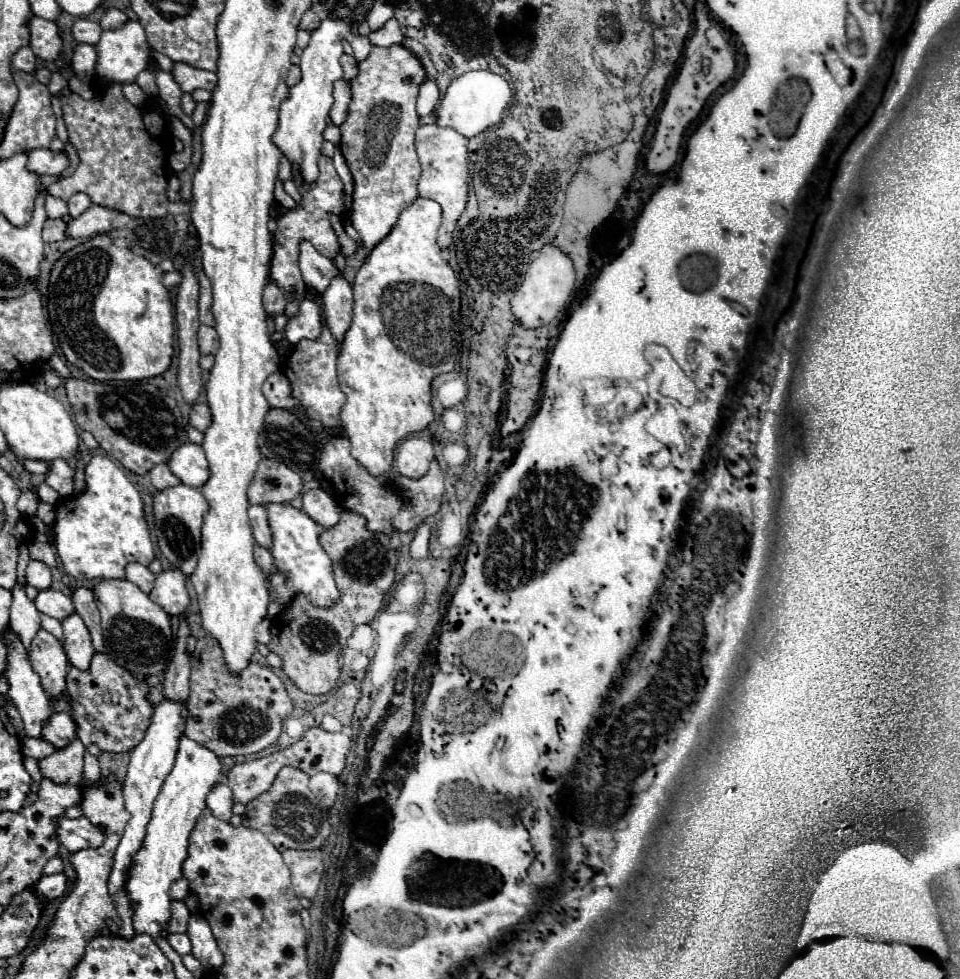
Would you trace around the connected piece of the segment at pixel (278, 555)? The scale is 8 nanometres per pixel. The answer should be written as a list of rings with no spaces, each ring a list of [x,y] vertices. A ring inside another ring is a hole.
[[[263,504],[269,516],[269,526],[273,532],[273,570],[269,576],[271,592],[275,596],[275,602],[285,608],[291,604],[291,600],[297,594],[303,594],[313,606],[319,608],[331,608],[339,600],[339,590],[335,586],[331,558],[319,544],[319,534],[323,532],[323,526],[311,520],[303,510],[297,510],[289,504]]]

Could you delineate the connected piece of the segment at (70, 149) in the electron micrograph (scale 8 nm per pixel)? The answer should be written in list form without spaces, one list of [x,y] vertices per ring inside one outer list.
[[[69,141],[65,144],[64,151],[68,154],[70,164],[68,168],[59,175],[61,178],[67,178],[71,176],[75,172],[79,164],[77,151]]]

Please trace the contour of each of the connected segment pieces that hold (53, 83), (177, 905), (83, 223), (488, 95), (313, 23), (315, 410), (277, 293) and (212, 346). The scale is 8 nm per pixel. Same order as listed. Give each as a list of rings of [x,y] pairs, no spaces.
[[[59,72],[51,75],[51,80],[47,85],[49,92],[54,96],[60,96],[61,91],[68,85],[68,80],[65,79]]]
[[[173,902],[171,908],[171,920],[169,920],[169,934],[175,932],[187,932],[187,922],[189,922],[189,910],[185,902]]]
[[[93,204],[89,210],[85,210],[79,218],[73,218],[67,226],[69,236],[73,238],[89,238],[101,232],[111,232],[111,220],[119,214],[119,210],[113,208],[105,208],[105,206],[97,206]]]
[[[469,70],[465,74],[457,76],[455,80],[451,80],[451,84],[437,108],[437,124],[455,128],[463,136],[473,138],[473,136],[481,134],[483,130],[501,122],[503,112],[509,106],[511,98],[513,98],[511,84],[503,76],[493,74],[489,70]]]
[[[309,8],[309,10],[305,12],[305,16],[301,18],[301,22],[299,22],[299,30],[309,30],[309,32],[313,32],[313,30],[319,28],[319,24],[321,24],[321,20],[319,20],[317,12],[313,12],[313,8]]]
[[[323,326],[319,340],[301,340],[297,346],[293,346],[289,356],[285,358],[285,376],[289,378],[289,382],[293,386],[293,396],[297,400],[301,400],[309,418],[321,420],[325,426],[327,436],[323,436],[321,442],[327,442],[333,436],[333,428],[341,426],[339,414],[345,404],[345,394],[341,392],[341,388],[337,384],[337,370],[335,370],[337,348],[339,346],[337,346],[335,338],[327,330],[327,326]]]
[[[269,282],[269,284],[265,286],[265,290],[263,290],[263,308],[265,308],[267,316],[271,316],[271,318],[283,314],[285,298],[283,298],[281,288],[279,288],[275,282]]]
[[[201,326],[197,338],[199,338],[201,354],[215,354],[215,352],[217,352],[217,348],[219,348],[219,340],[217,340],[217,332],[215,332],[215,328],[211,328],[211,326]]]

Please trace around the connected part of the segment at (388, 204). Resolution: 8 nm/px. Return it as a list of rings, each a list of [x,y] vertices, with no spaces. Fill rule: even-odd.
[[[401,44],[389,48],[373,46],[369,58],[359,62],[359,74],[351,80],[353,100],[347,120],[341,124],[339,148],[355,180],[353,214],[349,222],[367,250],[373,250],[391,232],[399,214],[419,196],[417,180],[421,164],[415,152],[419,116],[415,102],[423,80],[425,70],[421,62]]]

